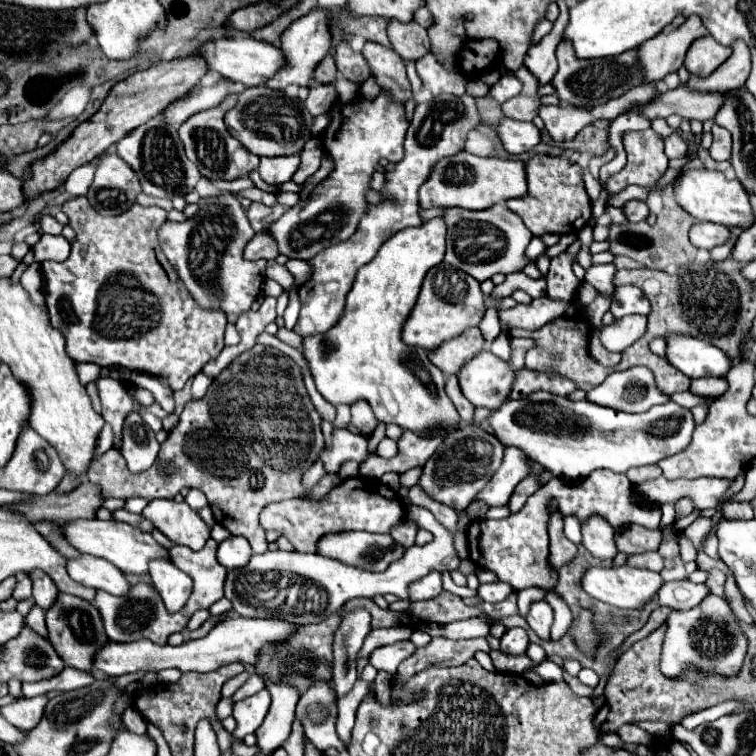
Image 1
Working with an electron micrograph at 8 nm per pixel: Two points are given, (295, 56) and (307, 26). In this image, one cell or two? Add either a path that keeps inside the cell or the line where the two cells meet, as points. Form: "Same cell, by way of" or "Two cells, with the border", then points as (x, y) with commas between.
Same cell, by way of (305, 41)

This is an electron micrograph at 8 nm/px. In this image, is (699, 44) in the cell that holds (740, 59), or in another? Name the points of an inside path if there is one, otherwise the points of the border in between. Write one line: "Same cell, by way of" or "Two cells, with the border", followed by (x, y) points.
Two cells, with the border (714, 71), (717, 71), (718, 67), (721, 67), (722, 63), (725, 63), (726, 59), (730, 58), (730, 55), (733, 53), (732, 46)

